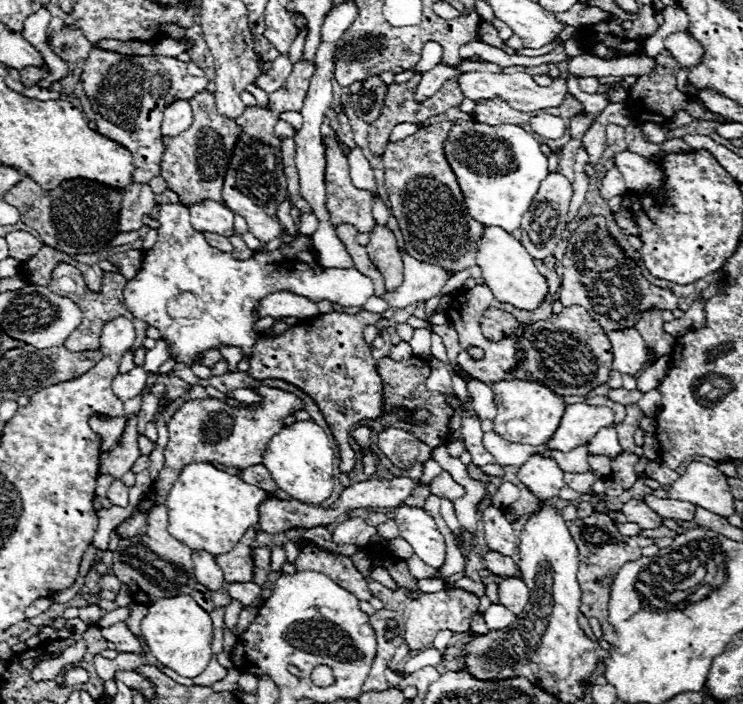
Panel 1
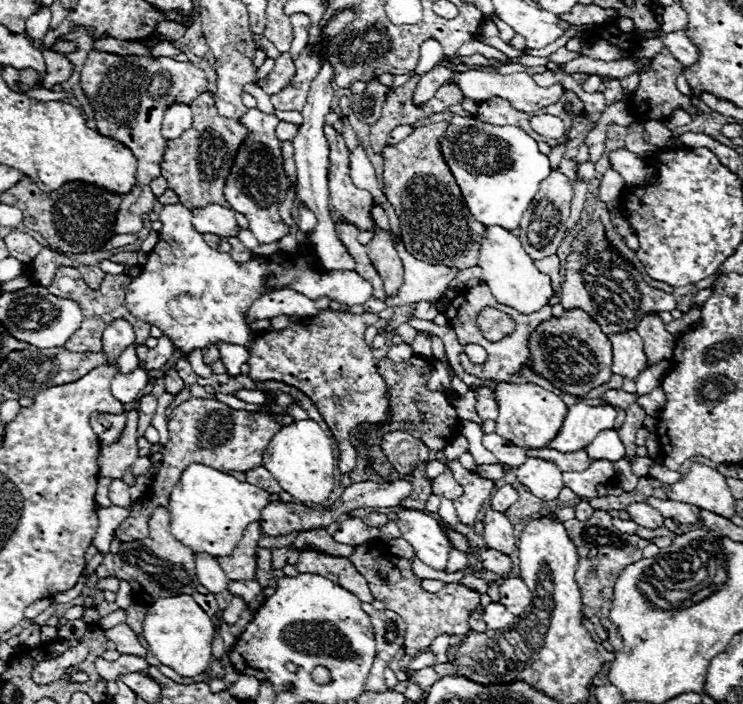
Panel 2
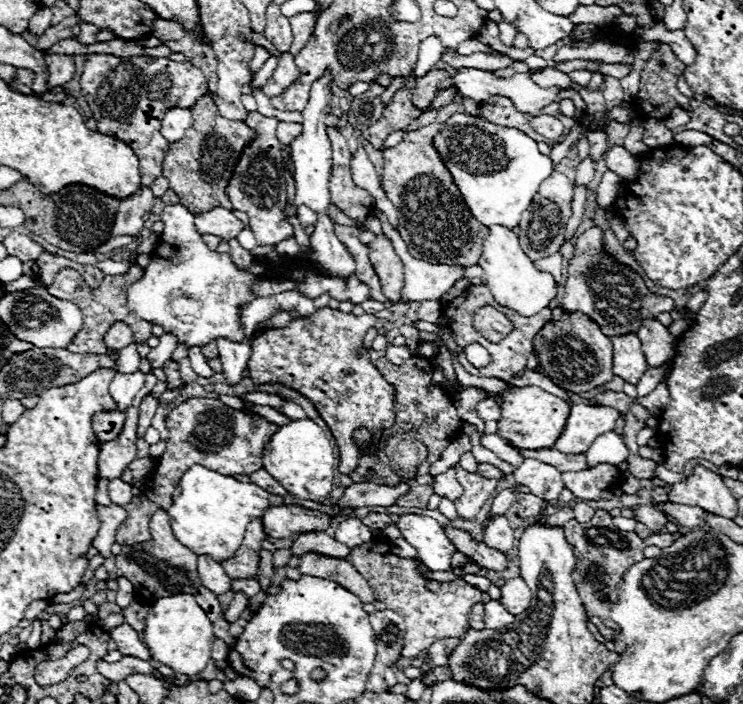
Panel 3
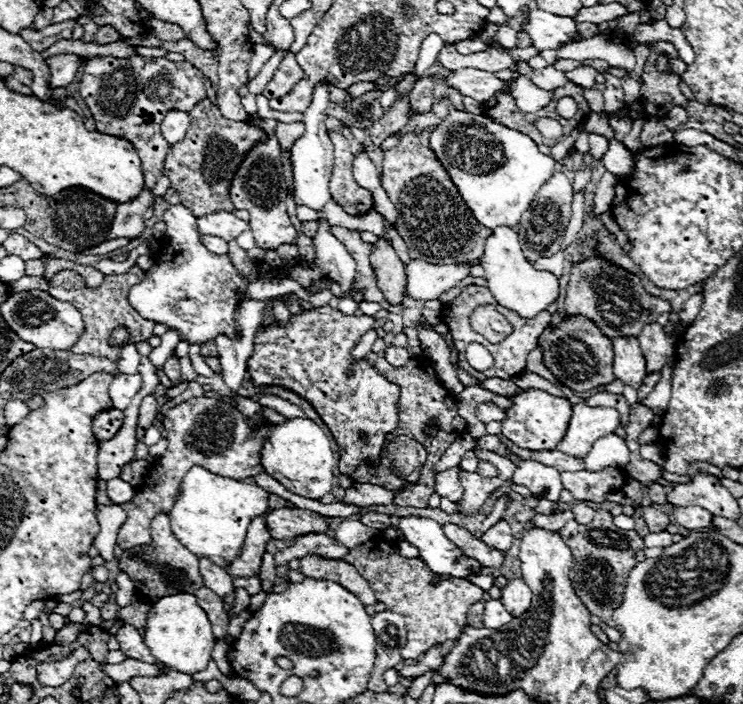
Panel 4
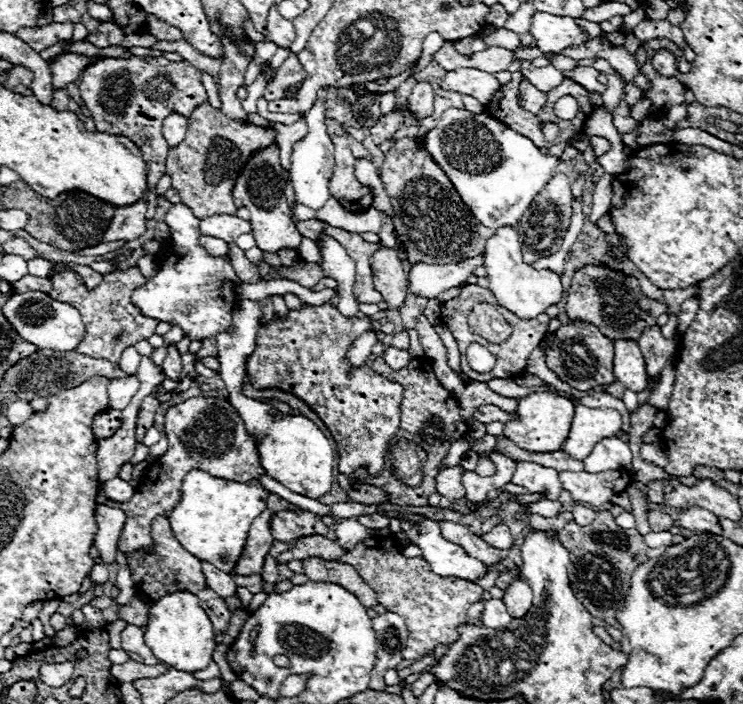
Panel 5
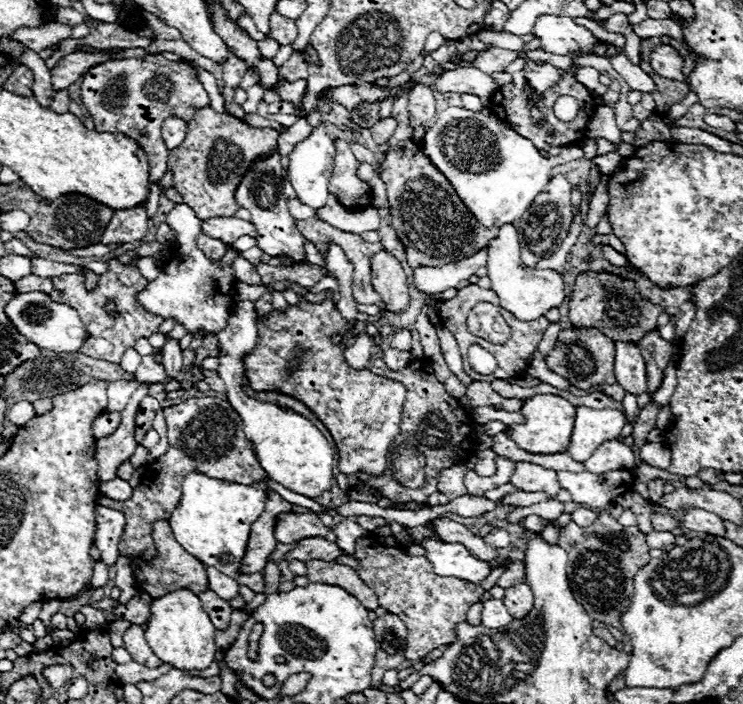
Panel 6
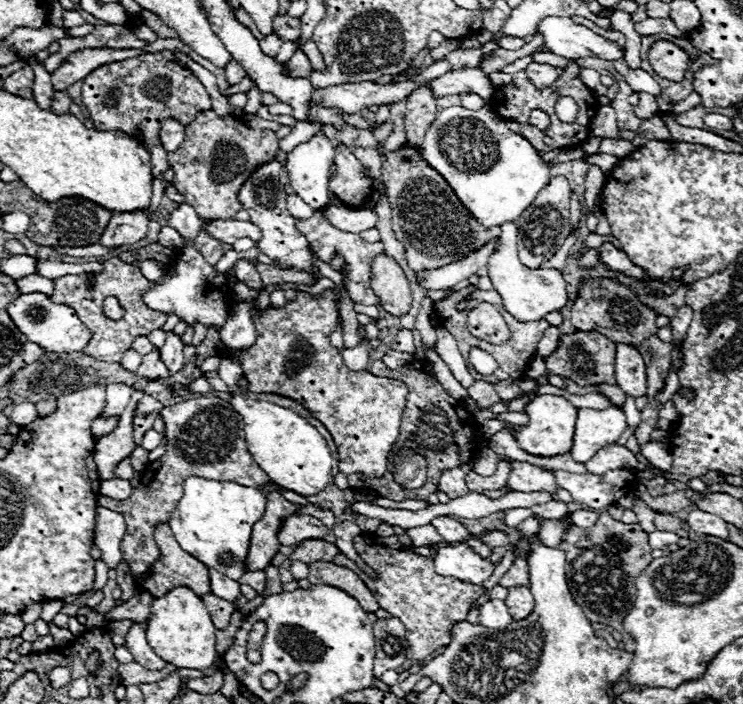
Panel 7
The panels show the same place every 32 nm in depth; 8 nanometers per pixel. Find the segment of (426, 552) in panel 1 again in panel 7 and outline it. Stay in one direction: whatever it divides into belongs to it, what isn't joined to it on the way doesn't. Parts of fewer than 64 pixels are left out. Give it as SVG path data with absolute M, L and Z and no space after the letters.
M446 544L432 558L438 574L466 580L466 584L482 586L494 574L494 564L490 560L482 560L482 556L478 556L466 544Z

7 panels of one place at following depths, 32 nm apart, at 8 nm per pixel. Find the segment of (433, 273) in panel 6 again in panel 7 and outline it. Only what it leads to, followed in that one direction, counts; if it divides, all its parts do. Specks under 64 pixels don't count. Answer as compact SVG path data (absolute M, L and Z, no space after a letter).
M498 238L490 240L488 244L484 244L478 252L472 252L470 256L448 264L444 268L436 268L436 270L428 270L428 272L416 272L418 282L426 288L426 290L442 290L442 288L452 288L454 284L458 284L464 278L470 278L472 274L476 274L482 266L488 264L494 248L498 248Z

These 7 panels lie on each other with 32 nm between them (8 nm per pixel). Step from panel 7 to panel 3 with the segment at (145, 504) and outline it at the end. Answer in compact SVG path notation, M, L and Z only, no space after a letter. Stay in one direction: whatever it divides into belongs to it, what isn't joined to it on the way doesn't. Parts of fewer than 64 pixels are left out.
M190 398L168 412L166 428L170 432L166 452L158 458L158 464L150 472L142 490L144 494L134 496L132 502L124 506L128 518L116 532L118 544L138 544L150 540L150 518L156 510L170 508L174 488L178 488L178 480L190 464L202 464L214 472L222 472L224 476L250 476L252 472L258 472L262 468L262 448L278 426L260 416L248 416L234 410L214 398Z

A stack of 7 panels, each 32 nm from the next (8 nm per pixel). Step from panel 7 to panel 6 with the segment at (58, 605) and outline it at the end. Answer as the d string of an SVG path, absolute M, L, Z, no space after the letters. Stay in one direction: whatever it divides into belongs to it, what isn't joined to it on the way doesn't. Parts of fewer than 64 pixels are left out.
M48 600L43 602L42 610L39 614L39 619L45 624L49 634L52 632L51 618L59 611L61 600Z

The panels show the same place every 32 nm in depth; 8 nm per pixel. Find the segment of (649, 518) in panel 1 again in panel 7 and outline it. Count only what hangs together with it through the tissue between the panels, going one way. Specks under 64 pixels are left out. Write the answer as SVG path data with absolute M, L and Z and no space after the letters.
M656 514L654 524L656 524L656 530L666 530L666 532L676 532L676 530L684 528L684 520L676 518L672 514Z

